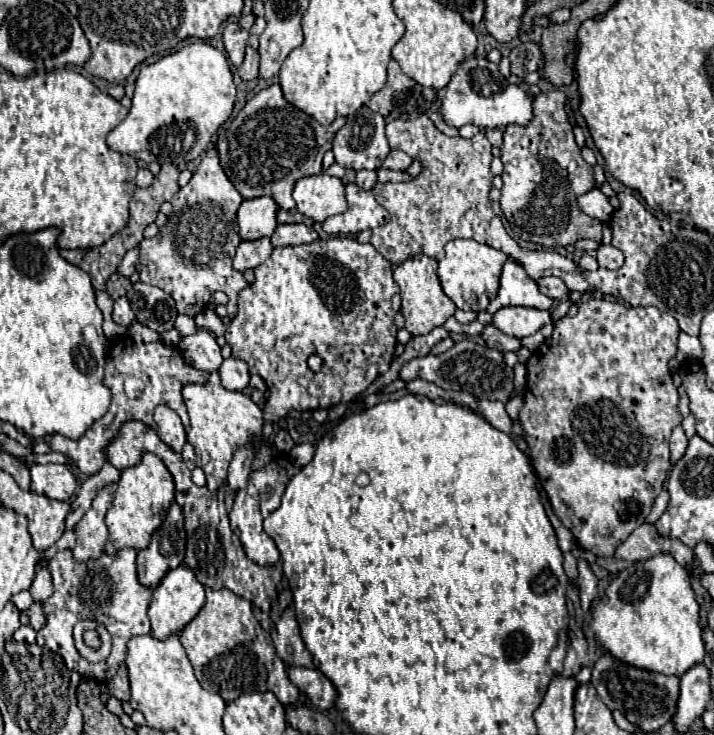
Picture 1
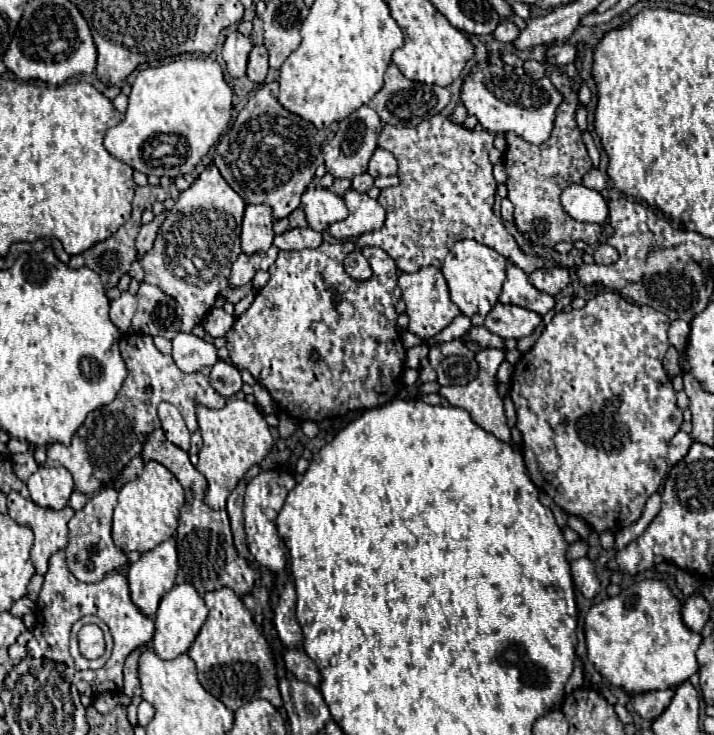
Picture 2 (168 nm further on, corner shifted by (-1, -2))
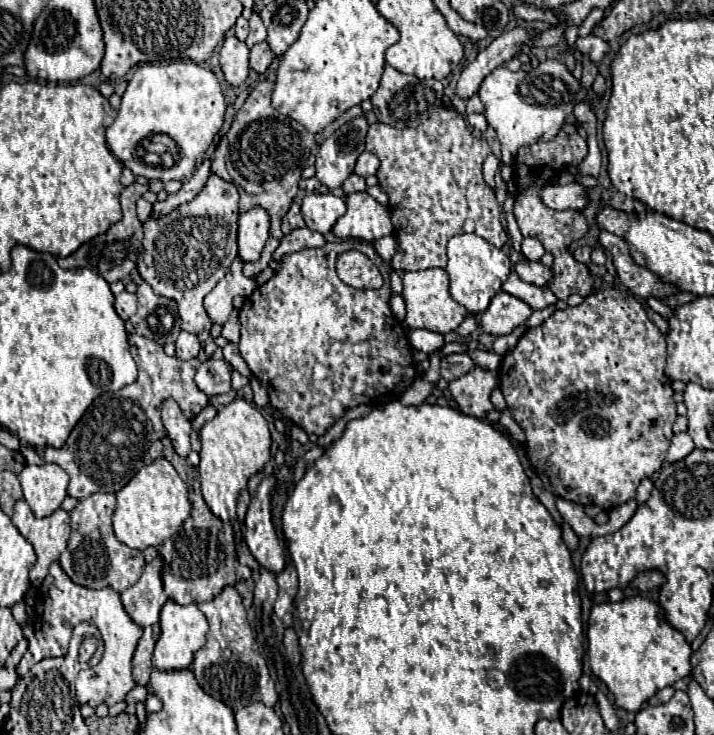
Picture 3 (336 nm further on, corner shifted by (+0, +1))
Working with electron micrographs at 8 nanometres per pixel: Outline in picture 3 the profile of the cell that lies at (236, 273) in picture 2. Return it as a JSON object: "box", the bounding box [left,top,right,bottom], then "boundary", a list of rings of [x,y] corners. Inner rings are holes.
{"box":[204,259,256,325],"boundary":[[[234,259],[230,269],[226,271],[224,279],[220,279],[220,283],[212,289],[212,293],[208,293],[204,297],[204,309],[210,317],[212,323],[224,325],[232,313],[232,299],[236,295],[252,295],[252,291],[256,289],[256,281],[244,277],[242,273],[242,261]]]}

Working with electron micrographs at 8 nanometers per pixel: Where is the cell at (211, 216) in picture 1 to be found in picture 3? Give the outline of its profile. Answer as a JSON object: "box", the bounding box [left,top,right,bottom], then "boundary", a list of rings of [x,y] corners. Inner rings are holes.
{"box":[136,175,238,335],"boundary":[[[210,175],[196,199],[180,205],[178,213],[168,213],[158,219],[150,217],[144,223],[144,249],[136,265],[138,273],[156,295],[174,299],[178,303],[182,329],[188,333],[198,335],[200,331],[210,331],[210,319],[202,301],[238,257],[236,229],[238,191],[232,183],[222,181],[218,175]]]}

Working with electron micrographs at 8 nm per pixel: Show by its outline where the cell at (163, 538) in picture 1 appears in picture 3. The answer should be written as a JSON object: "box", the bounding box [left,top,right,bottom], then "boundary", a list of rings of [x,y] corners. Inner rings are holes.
{"box":[122,557,168,627],"boundary":[[[156,557],[152,563],[144,567],[140,581],[122,593],[122,605],[126,613],[140,627],[158,623],[160,609],[168,601],[160,581],[160,571],[162,571],[162,561],[160,557]]]}

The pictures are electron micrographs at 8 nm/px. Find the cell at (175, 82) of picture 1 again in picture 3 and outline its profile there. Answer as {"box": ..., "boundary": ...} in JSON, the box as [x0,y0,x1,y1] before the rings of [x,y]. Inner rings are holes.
{"box":[106,61,226,179],"boundary":[[[194,61],[138,67],[122,95],[116,121],[106,129],[112,155],[146,179],[190,179],[222,129],[226,103],[218,79]],[[170,155],[174,159],[170,159]],[[176,163],[176,169],[170,169]]]}

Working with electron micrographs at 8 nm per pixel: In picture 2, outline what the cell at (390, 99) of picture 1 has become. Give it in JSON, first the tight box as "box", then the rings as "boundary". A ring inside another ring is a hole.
{"box":[369,64,431,126],"boundary":[[[395,64],[385,72],[385,86],[371,98],[369,106],[377,110],[385,124],[415,126],[431,116],[431,106],[423,102],[425,86],[405,78]]]}

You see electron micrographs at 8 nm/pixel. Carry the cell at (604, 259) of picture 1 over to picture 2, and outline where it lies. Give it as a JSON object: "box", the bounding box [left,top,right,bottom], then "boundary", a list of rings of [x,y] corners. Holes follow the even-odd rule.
{"box":[593,244,619,264],"boundary":[[[601,244],[601,246],[595,250],[593,258],[595,258],[597,264],[613,264],[613,262],[619,260],[619,254],[617,254],[617,250],[615,250],[613,246]]]}

